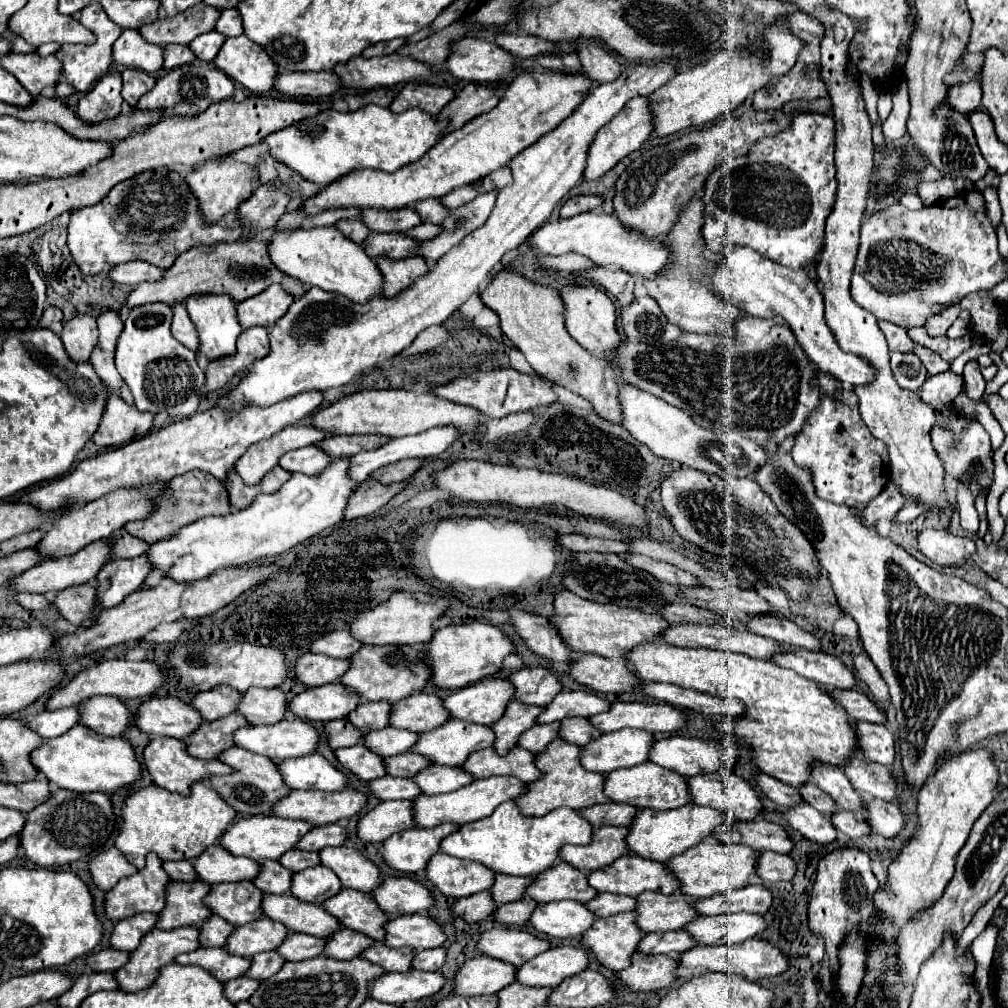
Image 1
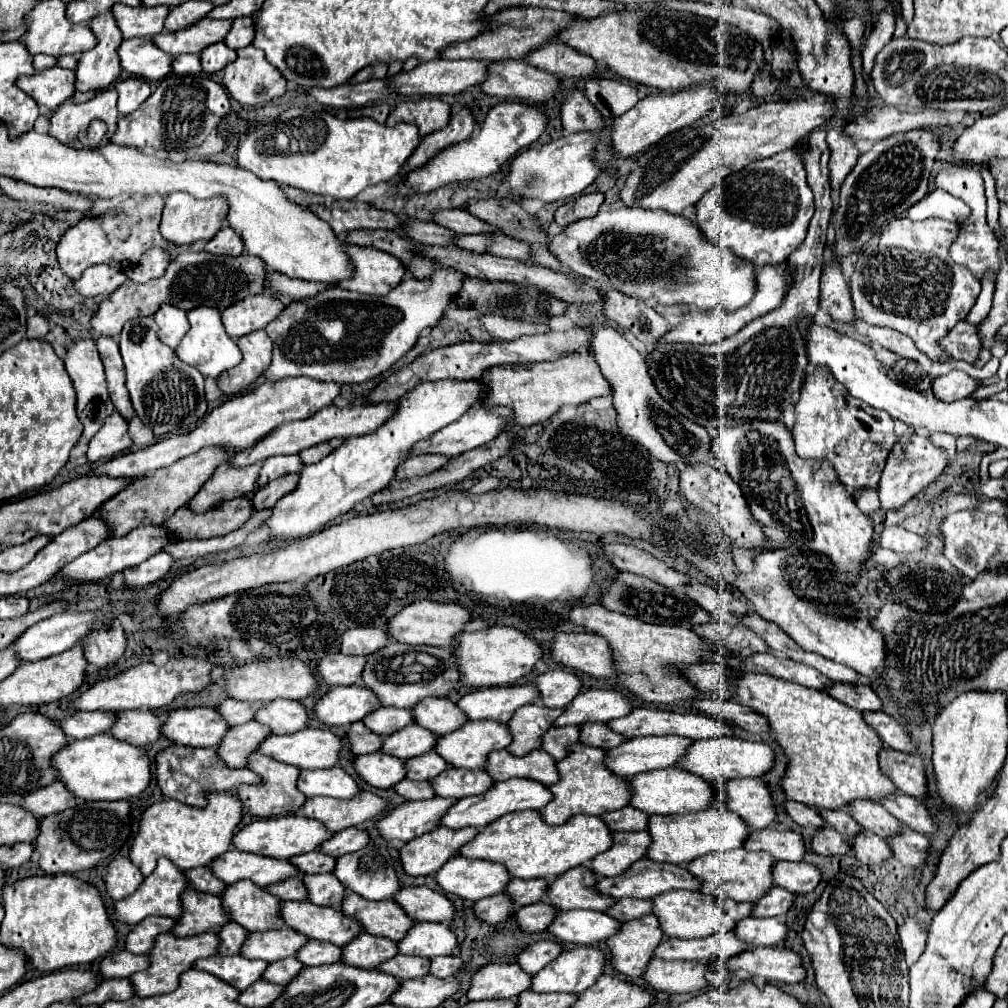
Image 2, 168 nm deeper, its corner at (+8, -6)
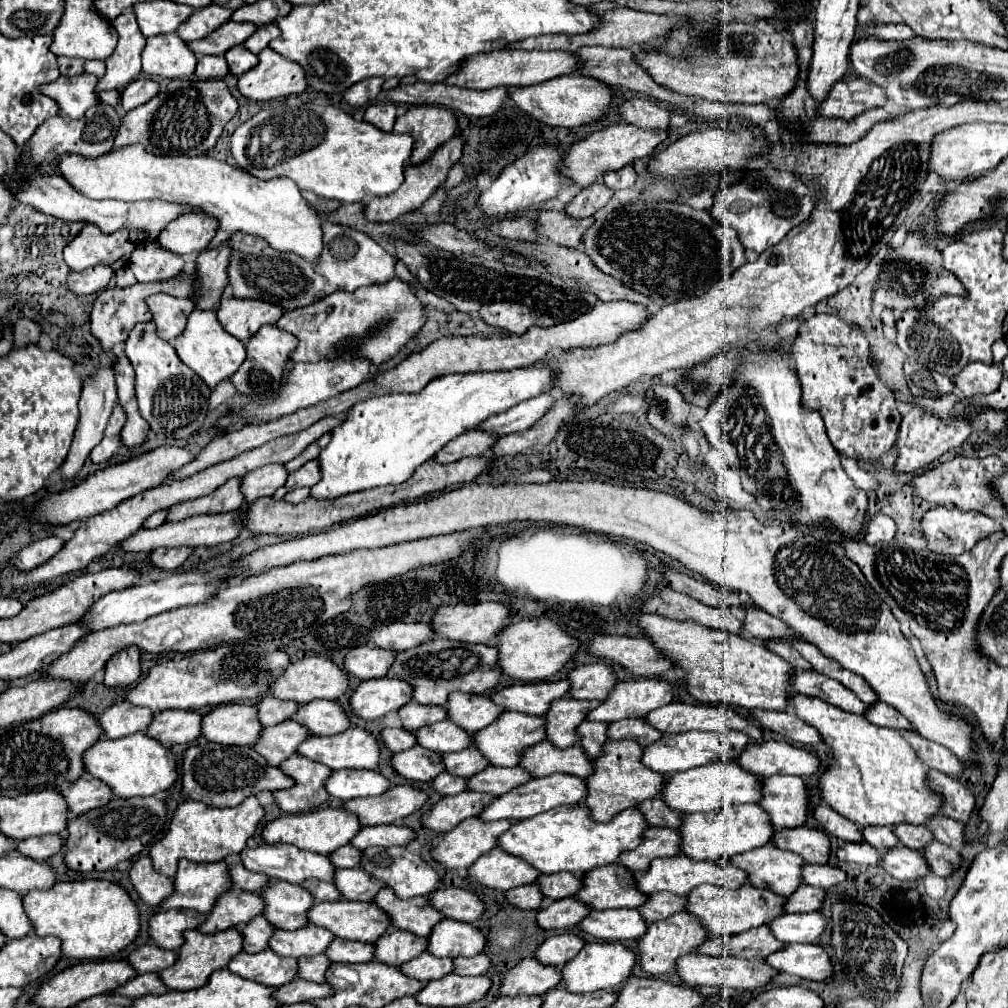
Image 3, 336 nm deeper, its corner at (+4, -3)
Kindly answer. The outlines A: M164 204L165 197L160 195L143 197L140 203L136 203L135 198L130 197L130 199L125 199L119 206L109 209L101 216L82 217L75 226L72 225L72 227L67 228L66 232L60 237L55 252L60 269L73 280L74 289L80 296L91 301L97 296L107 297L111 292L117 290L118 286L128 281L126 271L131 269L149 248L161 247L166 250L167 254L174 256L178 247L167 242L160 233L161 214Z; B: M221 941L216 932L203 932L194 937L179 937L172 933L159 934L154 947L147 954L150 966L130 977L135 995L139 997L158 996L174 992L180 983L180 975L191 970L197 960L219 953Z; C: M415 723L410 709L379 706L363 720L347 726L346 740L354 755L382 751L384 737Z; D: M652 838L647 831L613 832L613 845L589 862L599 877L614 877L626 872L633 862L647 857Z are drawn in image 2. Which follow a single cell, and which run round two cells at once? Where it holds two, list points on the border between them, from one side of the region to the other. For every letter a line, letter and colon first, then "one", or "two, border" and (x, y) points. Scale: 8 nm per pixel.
A: two, border (125, 271), (111, 264), (97, 263), (90, 265), (73, 281)
B: one
C: two, border (361, 720), (366, 726), (383, 737)
D: one

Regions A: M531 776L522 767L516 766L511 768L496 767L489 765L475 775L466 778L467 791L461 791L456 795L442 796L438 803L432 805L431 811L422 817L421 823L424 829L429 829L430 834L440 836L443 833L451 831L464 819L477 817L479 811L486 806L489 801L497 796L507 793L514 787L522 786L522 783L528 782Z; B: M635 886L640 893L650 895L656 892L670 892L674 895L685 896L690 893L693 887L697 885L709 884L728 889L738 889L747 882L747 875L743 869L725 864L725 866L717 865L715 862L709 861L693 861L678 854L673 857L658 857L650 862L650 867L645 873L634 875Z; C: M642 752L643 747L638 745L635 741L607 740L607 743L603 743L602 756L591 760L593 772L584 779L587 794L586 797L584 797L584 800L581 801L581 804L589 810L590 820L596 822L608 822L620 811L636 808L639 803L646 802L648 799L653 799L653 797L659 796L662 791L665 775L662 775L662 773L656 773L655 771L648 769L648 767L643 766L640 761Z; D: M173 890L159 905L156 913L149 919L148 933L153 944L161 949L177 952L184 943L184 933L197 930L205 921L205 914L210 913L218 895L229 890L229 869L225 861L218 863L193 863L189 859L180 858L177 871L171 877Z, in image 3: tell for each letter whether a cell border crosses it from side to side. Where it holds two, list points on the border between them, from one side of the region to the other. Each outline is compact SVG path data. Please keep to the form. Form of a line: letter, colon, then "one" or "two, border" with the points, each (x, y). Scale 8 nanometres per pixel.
A: two, border (467, 790), (486, 792), (495, 796)
B: one
C: one
D: two, border (156, 912), (172, 908), (190, 908), (204, 914)

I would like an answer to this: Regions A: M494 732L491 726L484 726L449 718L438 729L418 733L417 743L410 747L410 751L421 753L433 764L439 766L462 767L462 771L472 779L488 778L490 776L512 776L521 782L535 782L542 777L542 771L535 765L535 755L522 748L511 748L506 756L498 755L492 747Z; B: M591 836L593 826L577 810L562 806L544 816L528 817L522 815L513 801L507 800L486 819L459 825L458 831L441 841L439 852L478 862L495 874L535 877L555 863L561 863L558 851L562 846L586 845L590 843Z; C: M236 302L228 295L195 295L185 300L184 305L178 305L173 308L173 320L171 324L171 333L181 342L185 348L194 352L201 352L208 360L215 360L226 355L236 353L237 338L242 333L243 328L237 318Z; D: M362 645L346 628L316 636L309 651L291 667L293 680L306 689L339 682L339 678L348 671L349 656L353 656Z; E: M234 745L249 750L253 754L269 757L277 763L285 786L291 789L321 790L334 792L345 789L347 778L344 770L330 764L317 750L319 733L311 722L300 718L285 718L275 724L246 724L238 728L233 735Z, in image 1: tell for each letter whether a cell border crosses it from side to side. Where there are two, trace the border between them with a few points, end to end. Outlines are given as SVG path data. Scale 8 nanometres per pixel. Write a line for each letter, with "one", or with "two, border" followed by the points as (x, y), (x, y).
A: two, border (490, 748), (485, 747), (472, 751), (465, 758), (461, 766)
B: one
C: two, border (184, 304), (197, 332), (198, 350)
D: two, border (309, 652), (328, 655), (347, 659)
E: two, border (315, 751), (306, 755), (284, 758), (276, 762)

